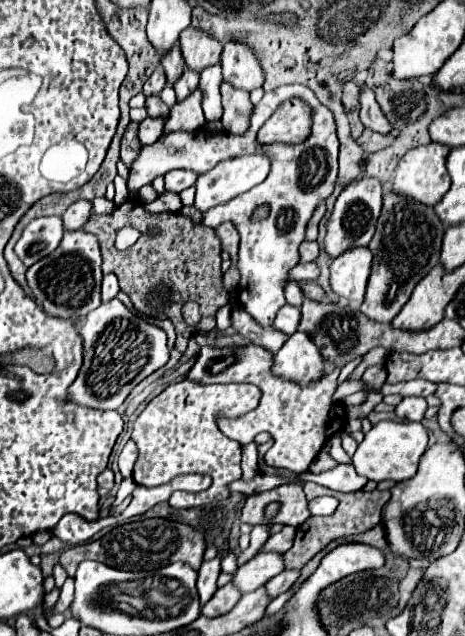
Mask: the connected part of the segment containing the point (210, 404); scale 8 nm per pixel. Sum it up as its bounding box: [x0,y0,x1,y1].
[133,381,261,509]

